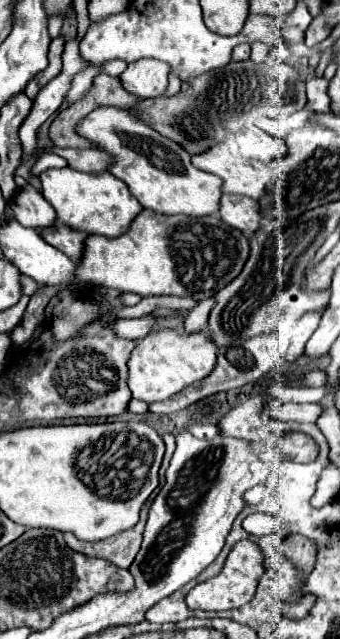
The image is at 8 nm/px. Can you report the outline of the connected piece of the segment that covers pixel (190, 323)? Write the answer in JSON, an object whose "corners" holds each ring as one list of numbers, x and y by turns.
{"corners":[[214,297,200,301,184,319,184,333,196,333,196,331,204,331,206,323,208,323,208,315,214,307]]}

